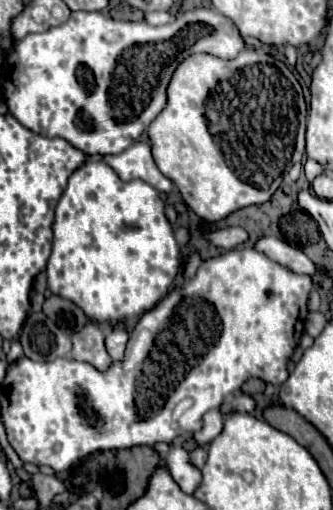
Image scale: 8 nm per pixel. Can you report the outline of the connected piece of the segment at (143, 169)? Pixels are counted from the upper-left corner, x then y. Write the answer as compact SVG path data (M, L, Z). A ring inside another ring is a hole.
M135 142L127 152L115 154L115 156L103 156L105 164L109 164L121 180L143 180L157 188L159 192L169 192L173 188L173 182L165 178L157 166L153 166L151 146L149 142Z

